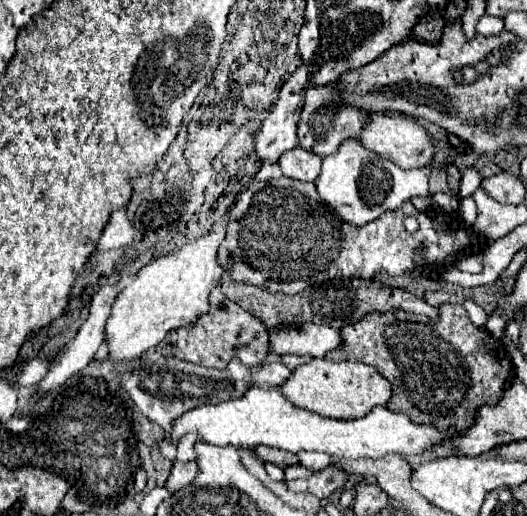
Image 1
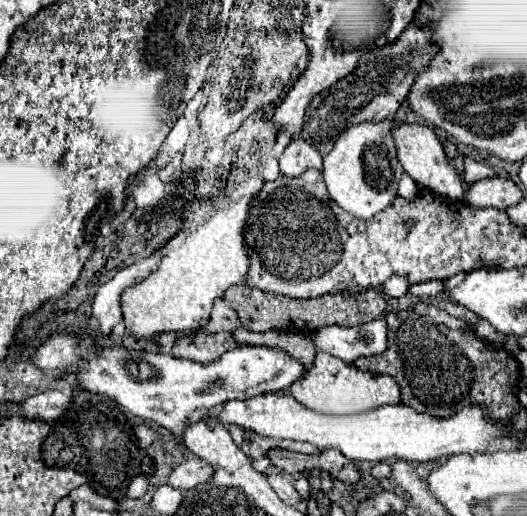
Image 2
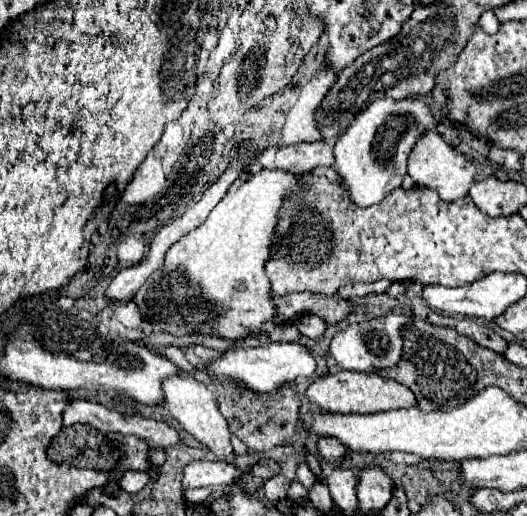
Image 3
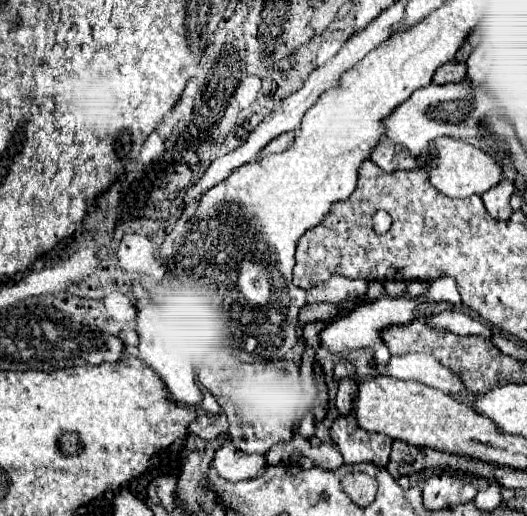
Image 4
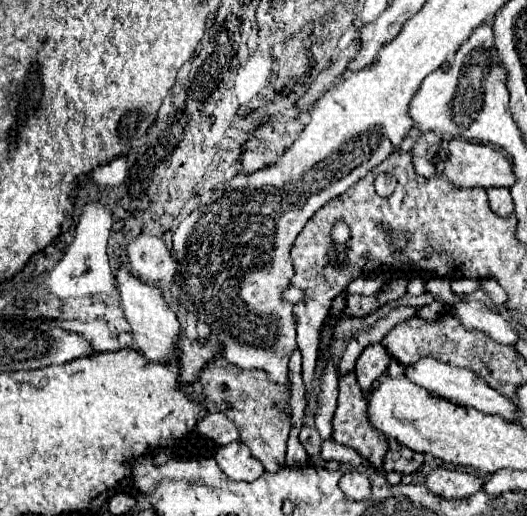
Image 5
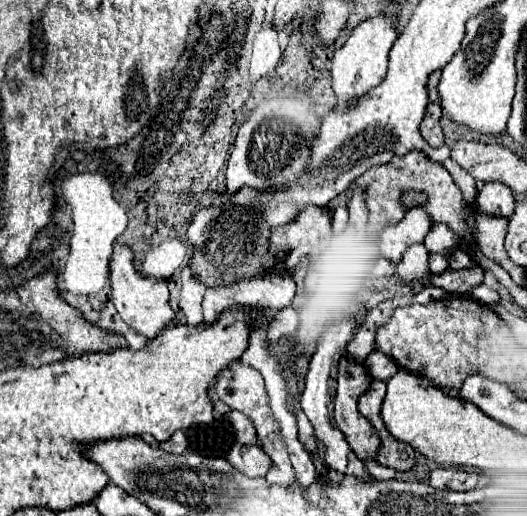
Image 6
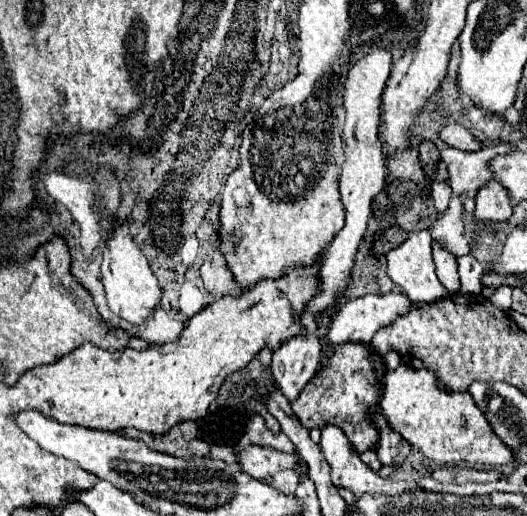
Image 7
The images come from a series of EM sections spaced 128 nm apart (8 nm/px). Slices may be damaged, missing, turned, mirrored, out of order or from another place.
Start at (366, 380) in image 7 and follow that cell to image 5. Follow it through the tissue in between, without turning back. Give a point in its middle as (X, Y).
(352, 426)

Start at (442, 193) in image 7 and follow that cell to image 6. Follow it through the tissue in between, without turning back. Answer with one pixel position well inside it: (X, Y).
(414, 228)

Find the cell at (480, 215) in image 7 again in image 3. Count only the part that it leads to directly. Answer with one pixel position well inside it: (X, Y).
(496, 198)

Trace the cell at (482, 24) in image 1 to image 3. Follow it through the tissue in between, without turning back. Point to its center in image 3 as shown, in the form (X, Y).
(488, 21)

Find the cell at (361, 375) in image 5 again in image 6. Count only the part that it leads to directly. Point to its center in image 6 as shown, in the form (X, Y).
(383, 368)

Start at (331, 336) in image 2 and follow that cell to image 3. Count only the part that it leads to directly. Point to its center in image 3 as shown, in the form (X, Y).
(374, 345)

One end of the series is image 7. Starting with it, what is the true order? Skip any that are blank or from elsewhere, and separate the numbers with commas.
7, 6, 5, 4, 3, 2, 1

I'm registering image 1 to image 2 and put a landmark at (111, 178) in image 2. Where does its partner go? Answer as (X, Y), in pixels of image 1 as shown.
(111, 178)

